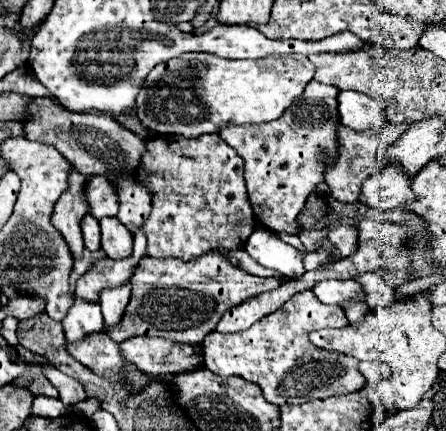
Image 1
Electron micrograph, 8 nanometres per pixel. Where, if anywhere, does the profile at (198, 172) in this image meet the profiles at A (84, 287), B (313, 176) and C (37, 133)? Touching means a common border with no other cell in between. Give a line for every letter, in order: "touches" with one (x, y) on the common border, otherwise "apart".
A: touches (145, 239)
B: touches (243, 174)
C: touches (150, 200)

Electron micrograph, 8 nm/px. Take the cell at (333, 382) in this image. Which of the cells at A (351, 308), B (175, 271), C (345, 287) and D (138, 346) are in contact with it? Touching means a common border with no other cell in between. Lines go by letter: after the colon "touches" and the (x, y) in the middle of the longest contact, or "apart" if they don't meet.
A: touches (344, 314)
B: touches (206, 336)
C: touches (322, 301)
D: touches (203, 356)

